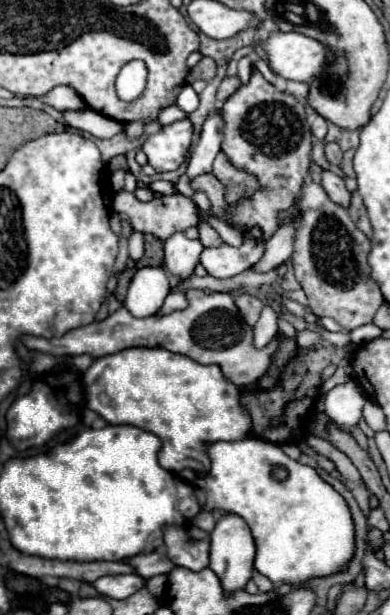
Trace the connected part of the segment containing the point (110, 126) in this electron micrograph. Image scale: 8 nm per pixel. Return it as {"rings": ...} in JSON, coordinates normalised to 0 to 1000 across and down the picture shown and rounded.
{"rings":[[[233,176],[213,182],[167,182],[162,189],[177,205],[187,205],[187,192],[208,192],[203,208],[213,215],[228,215],[244,224],[285,224],[290,218],[315,211],[310,198],[295,198],[290,192],[274,192],[269,185],[254,185],[249,179],[233,179]]]}

